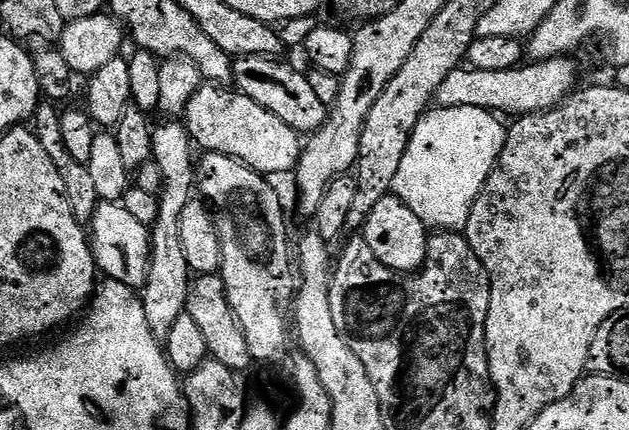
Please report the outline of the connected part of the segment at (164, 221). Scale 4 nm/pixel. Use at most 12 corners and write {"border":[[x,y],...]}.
{"border":[[181,121],[155,129],[163,174],[140,290],[152,336],[186,313],[192,271],[178,222],[196,186],[196,150]]}

